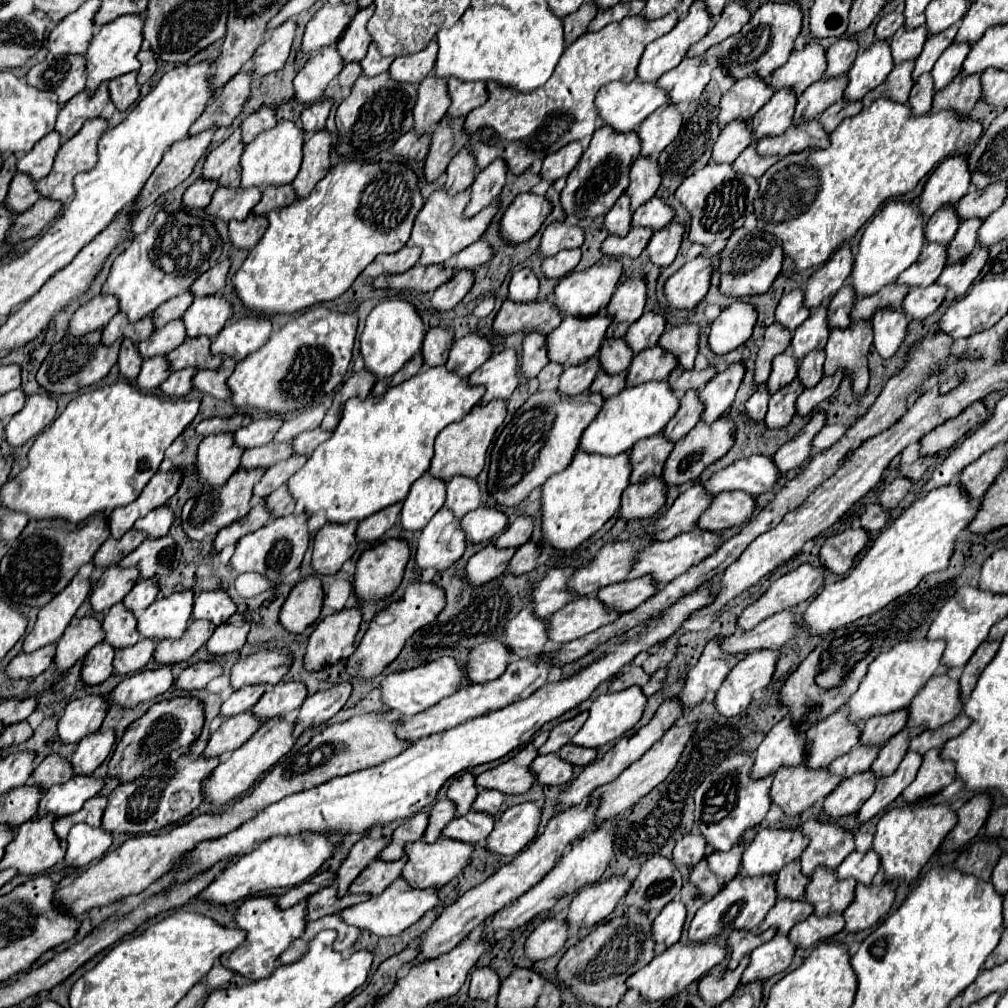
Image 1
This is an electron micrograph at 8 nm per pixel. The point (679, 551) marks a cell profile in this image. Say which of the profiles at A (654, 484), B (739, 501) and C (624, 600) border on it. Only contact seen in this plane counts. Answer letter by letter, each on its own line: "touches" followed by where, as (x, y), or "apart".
A: apart
B: touches (708, 530)
C: touches (643, 576)

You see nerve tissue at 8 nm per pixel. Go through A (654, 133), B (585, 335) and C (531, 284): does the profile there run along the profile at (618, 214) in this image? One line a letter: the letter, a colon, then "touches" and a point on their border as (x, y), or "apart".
A: apart
B: apart
C: apart

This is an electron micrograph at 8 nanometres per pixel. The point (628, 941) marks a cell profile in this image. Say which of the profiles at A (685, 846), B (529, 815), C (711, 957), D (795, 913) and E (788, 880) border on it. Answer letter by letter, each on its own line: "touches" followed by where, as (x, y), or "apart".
A: apart
B: apart
C: touches (638, 970)
D: apart
E: apart

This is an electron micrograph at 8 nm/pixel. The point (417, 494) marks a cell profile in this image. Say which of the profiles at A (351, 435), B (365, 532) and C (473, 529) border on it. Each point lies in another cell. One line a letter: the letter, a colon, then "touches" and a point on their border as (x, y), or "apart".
A: touches (412, 485)
B: touches (400, 511)
C: apart

